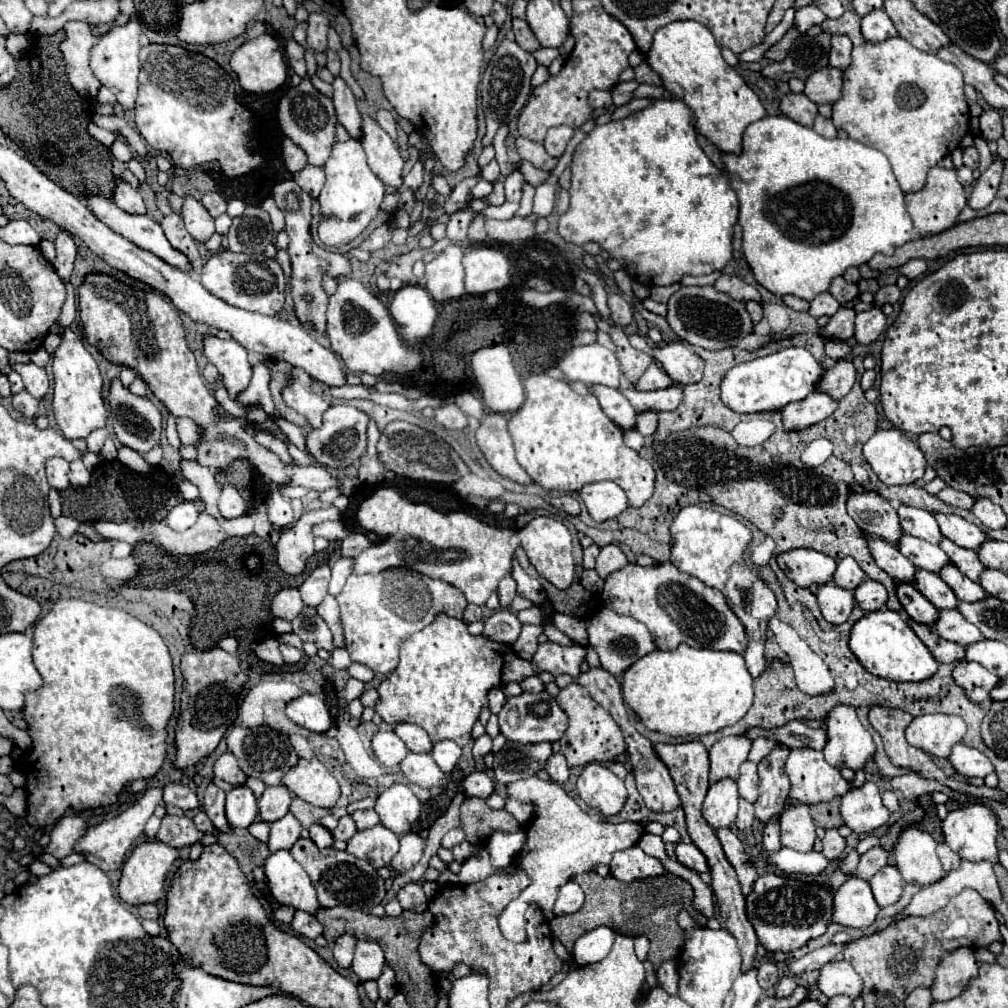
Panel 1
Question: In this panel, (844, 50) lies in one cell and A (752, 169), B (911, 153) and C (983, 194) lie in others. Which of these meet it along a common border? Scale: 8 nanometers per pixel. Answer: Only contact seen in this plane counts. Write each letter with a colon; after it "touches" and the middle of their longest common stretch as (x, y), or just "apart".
A: apart
B: touches (851, 59)
C: apart

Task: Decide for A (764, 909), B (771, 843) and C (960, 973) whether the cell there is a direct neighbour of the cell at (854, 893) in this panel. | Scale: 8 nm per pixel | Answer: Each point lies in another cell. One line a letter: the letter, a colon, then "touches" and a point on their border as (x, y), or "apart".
A: touches (833, 907)
B: apart
C: apart

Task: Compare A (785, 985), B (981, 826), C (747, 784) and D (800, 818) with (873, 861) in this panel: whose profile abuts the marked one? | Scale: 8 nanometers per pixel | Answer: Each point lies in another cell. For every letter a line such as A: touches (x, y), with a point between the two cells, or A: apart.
A: apart
B: apart
C: apart
D: apart

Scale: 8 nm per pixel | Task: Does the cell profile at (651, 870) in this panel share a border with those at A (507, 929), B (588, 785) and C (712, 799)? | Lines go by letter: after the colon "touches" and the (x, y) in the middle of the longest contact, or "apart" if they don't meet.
A: touches (621, 850)
B: apart
C: apart

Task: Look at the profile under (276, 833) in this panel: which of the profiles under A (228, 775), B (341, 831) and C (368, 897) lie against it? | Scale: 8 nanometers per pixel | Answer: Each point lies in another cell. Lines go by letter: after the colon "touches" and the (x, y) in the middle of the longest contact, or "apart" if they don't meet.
A: apart
B: apart
C: touches (293, 843)

